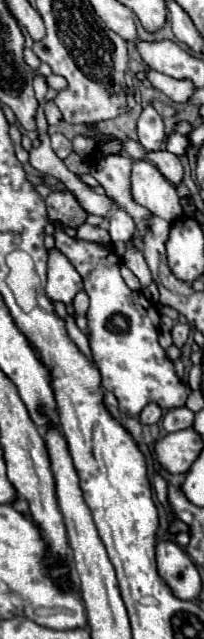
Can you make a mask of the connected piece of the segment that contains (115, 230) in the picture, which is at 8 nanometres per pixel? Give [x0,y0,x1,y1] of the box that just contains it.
[109,208,135,242]

